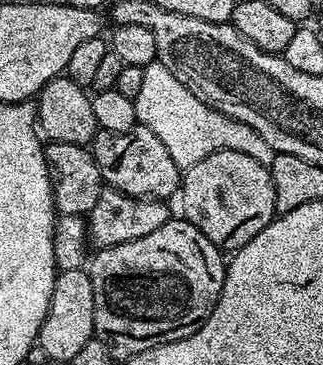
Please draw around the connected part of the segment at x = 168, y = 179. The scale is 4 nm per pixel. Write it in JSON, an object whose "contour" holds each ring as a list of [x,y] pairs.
{"contour":[[[140,126],[127,130],[123,134],[111,134],[99,130],[93,135],[91,151],[104,183],[108,187],[114,188],[116,192],[126,192],[128,196],[164,201],[168,201],[169,196],[178,195],[183,175],[182,169],[178,168],[176,162],[171,158],[171,154],[167,154],[167,146],[163,146],[163,142],[159,142],[159,138],[155,138],[155,134],[151,134],[151,130]]]}

